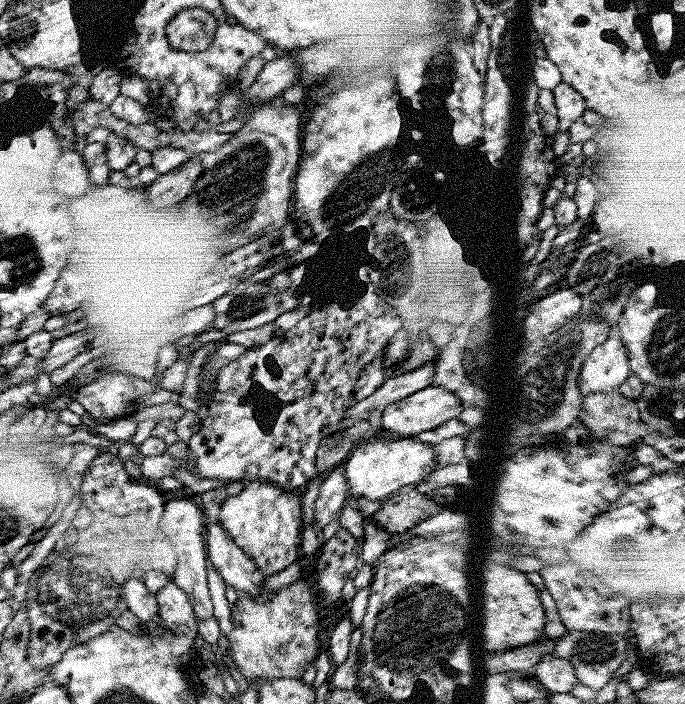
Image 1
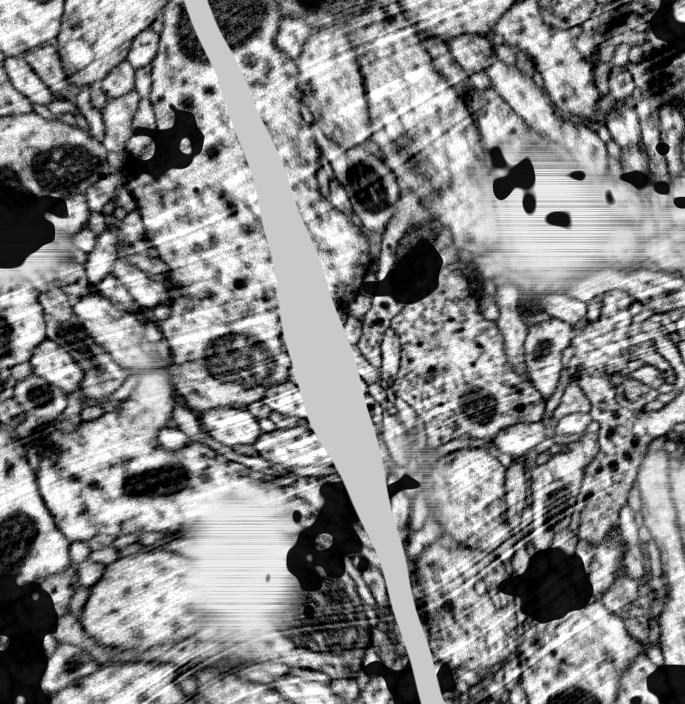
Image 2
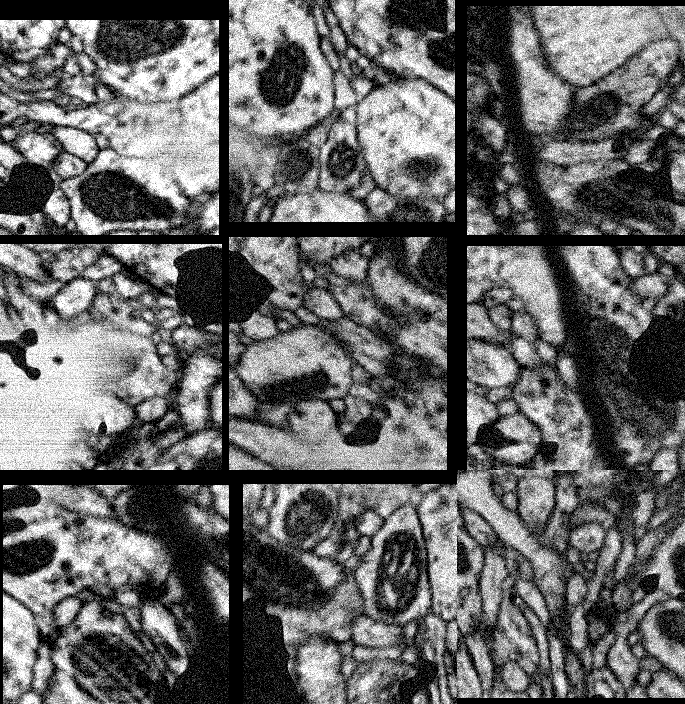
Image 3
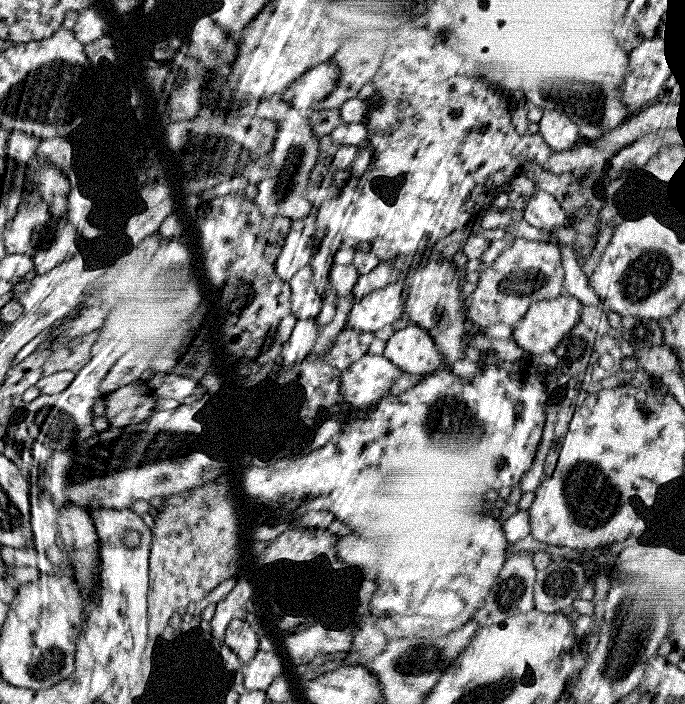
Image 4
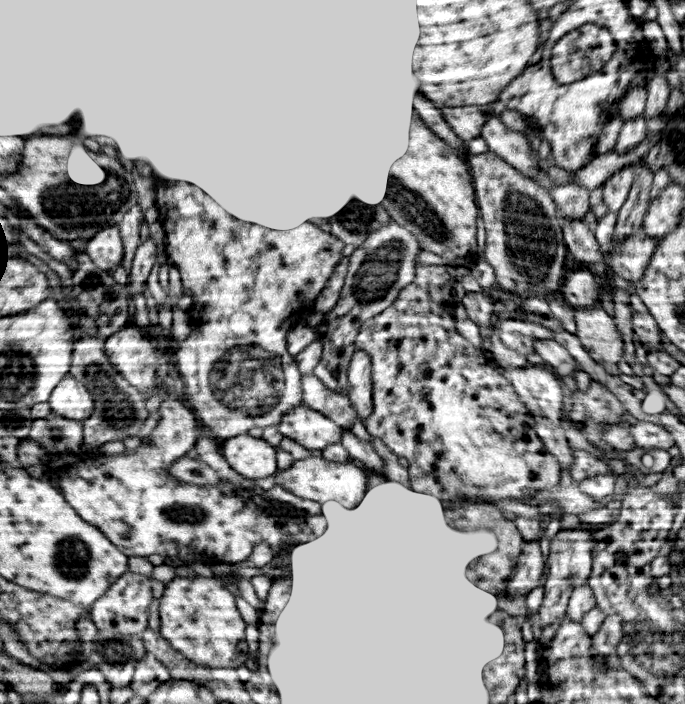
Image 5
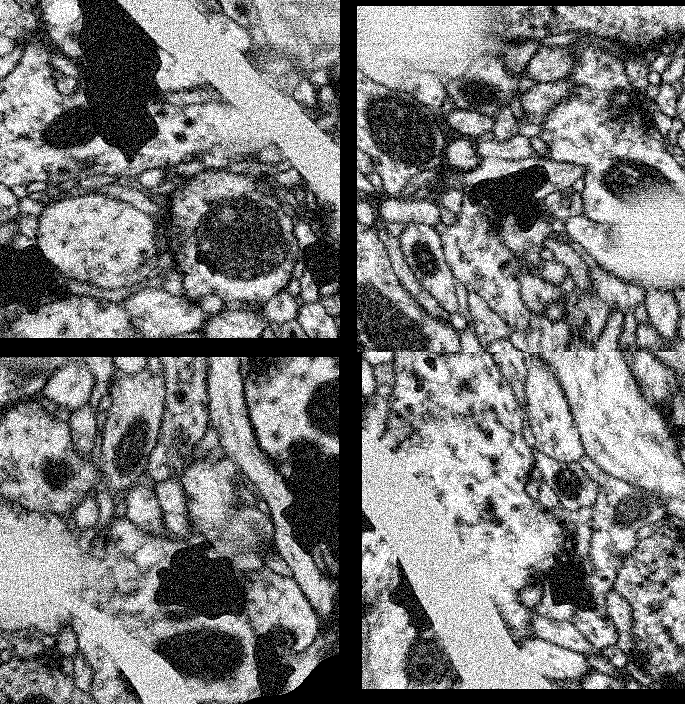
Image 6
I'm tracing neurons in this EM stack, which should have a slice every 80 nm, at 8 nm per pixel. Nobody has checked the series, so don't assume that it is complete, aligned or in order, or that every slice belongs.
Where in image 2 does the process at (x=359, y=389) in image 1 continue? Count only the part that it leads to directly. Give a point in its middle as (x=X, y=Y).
(x=391, y=346)

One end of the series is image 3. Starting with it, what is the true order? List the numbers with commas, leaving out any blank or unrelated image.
3, 4, 6, 2, 5, 1

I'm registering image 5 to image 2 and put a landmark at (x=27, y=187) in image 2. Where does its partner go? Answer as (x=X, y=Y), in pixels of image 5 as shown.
(x=75, y=218)

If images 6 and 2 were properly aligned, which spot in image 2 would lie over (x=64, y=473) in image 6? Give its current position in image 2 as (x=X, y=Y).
(x=500, y=512)

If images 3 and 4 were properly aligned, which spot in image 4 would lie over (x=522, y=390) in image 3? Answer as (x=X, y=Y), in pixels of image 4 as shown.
(x=362, y=330)

